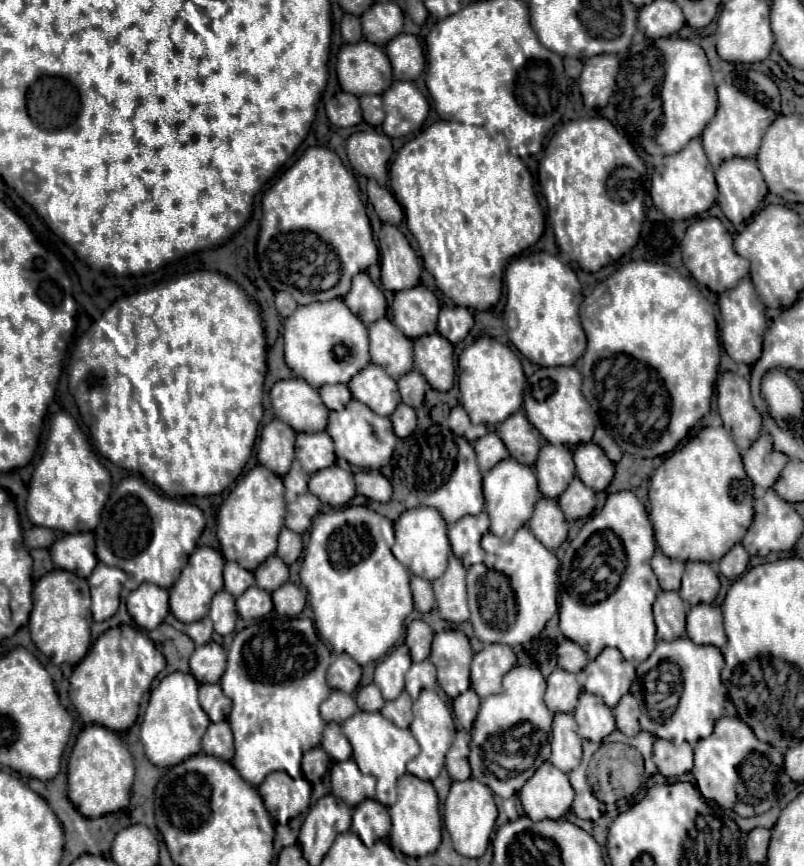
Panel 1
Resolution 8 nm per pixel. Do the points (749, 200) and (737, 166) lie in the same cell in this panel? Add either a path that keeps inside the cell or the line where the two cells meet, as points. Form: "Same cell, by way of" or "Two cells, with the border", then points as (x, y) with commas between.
Same cell, by way of (737, 181)

